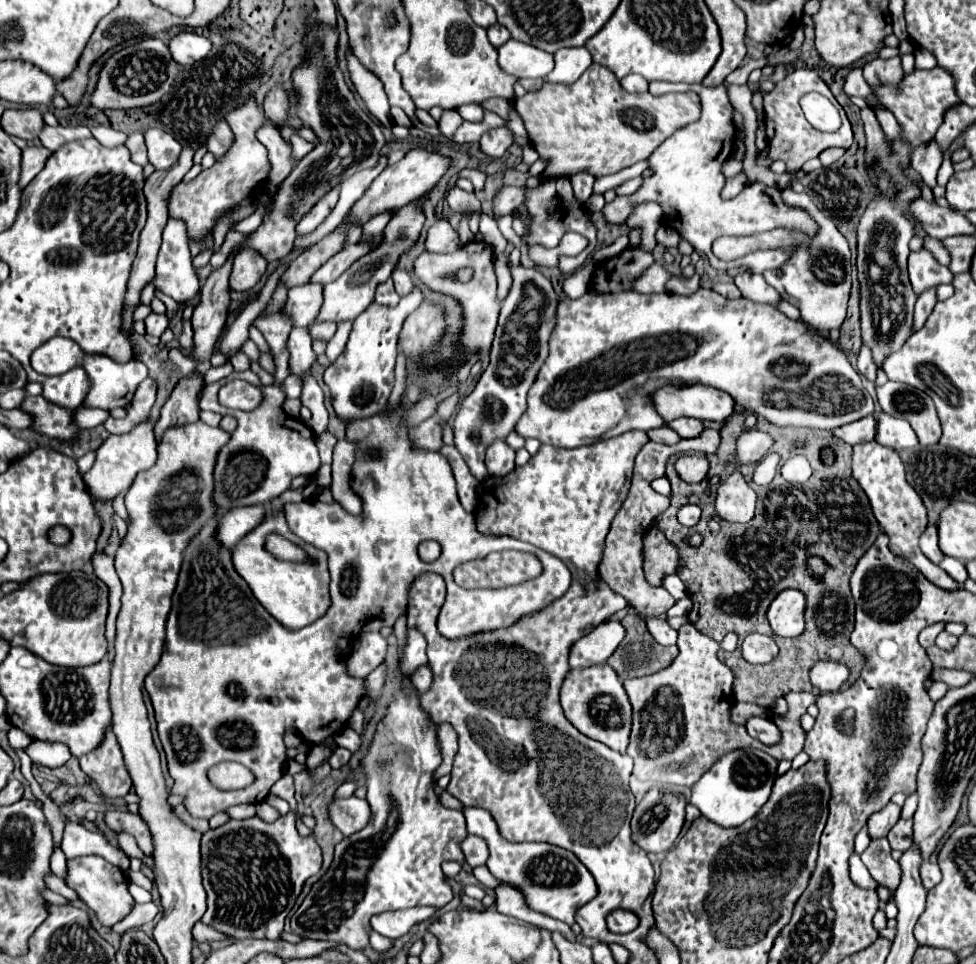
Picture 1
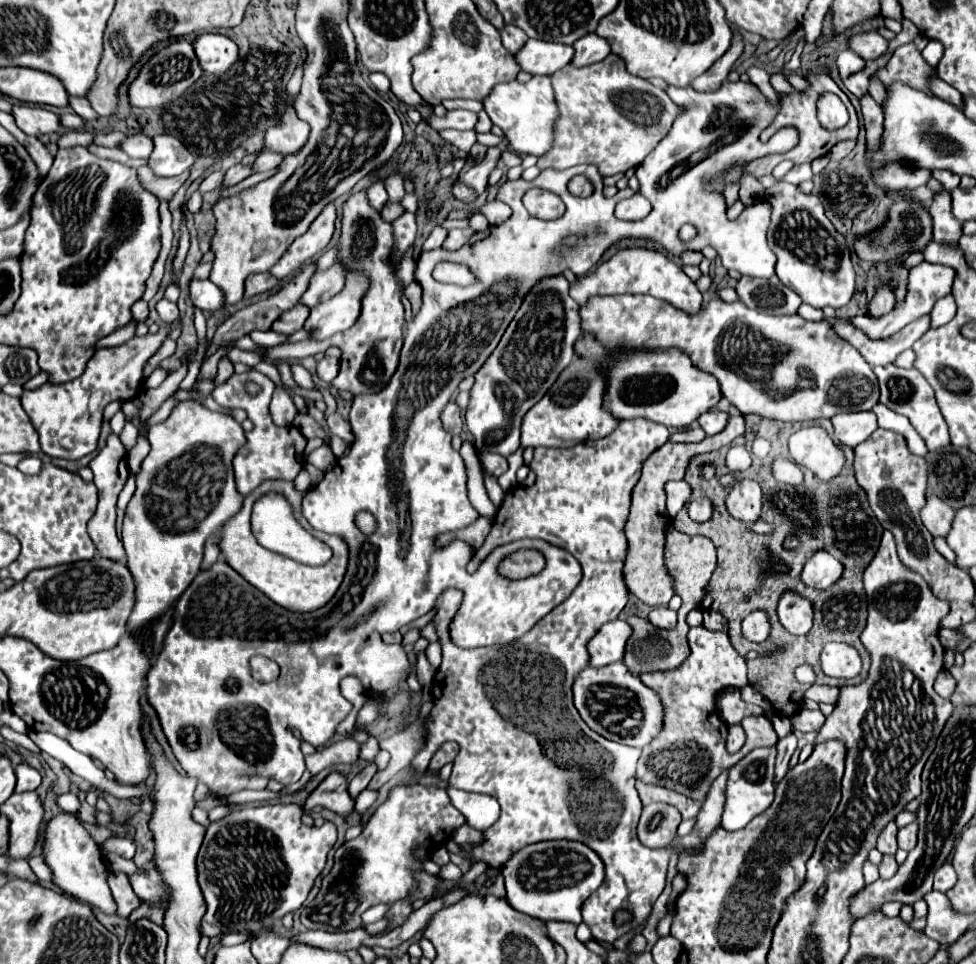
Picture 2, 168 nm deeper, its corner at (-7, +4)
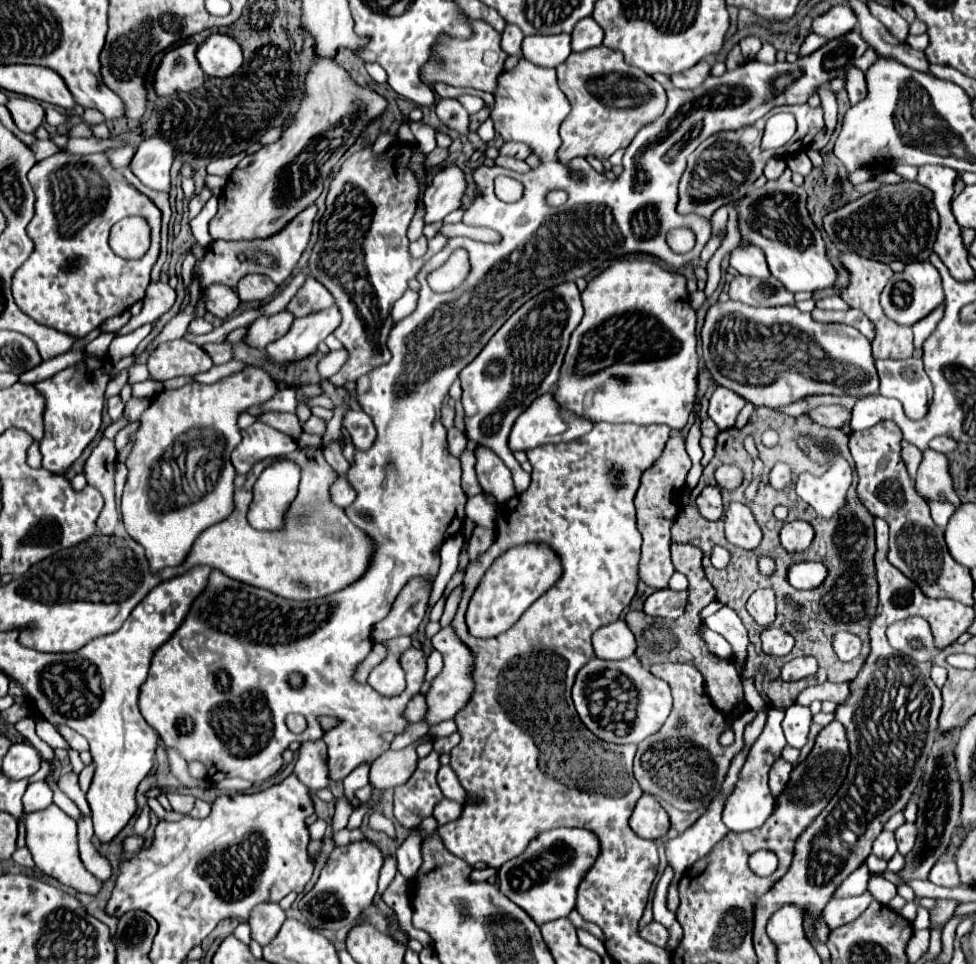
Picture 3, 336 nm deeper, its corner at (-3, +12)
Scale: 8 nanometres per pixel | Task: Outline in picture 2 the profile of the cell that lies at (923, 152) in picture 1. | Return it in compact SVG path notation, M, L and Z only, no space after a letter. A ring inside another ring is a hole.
M852 50L840 52L838 58L836 58L836 64L838 64L838 70L840 70L842 78L848 78L852 74L862 72L864 66L866 66L866 62L860 56L856 56L856 52L852 52Z

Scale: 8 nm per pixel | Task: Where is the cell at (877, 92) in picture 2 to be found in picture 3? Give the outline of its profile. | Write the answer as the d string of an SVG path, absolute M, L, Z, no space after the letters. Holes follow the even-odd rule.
M868 48L866 52L854 63L855 66L862 70L862 72L866 73L868 67L872 65L877 60L877 58L877 53L872 48Z

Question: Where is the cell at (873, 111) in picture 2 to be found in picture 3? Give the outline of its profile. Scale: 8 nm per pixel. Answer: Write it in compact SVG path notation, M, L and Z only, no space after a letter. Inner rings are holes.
M852 66L846 72L846 92L850 98L850 104L858 104L866 96L866 82L864 82L864 72L856 66Z

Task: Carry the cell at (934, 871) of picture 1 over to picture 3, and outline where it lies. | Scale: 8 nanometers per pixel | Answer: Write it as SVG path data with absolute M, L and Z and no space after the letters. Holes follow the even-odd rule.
M952 860L934 864L928 880L938 884L938 886L948 886L948 888L960 886L960 874L958 874L958 868L956 868L956 864Z

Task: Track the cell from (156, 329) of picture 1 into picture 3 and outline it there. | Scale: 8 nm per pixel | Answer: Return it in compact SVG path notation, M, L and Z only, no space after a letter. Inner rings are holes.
M150 282L146 288L146 296L142 300L142 310L138 316L132 316L130 321L116 334L121 336L142 326L154 324L162 314L166 314L174 304L176 292L166 282Z

